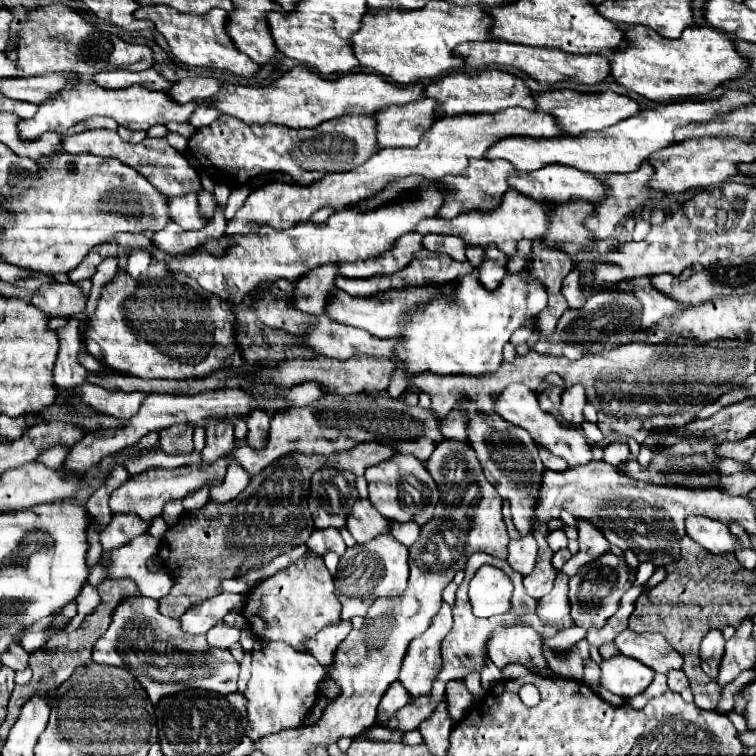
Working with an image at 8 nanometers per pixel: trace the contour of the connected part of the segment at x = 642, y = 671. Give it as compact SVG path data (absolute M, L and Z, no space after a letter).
M615 655L601 663L599 683L611 693L631 699L649 687L653 675L655 671L651 671L647 665L633 661L631 657Z

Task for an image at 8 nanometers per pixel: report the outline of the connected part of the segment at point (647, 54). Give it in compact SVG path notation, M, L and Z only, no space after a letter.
M627 25L627 49L611 55L611 77L615 83L653 101L683 97L705 97L715 87L741 79L749 73L749 59L735 49L735 39L713 27L687 27L679 39L665 39L643 25Z

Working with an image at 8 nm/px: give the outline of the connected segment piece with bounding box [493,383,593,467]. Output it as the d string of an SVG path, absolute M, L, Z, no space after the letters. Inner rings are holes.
M513 383L513 385L509 385L507 389L503 389L503 391L497 395L497 399L495 399L493 411L495 411L503 421L507 421L507 423L511 423L511 425L515 425L515 427L525 429L525 431L531 435L531 439L535 441L535 445L545 447L545 449L551 451L553 455L565 459L569 467L577 467L577 465L585 465L585 463L593 461L591 445L589 445L589 441L583 437L583 433L577 431L577 429L571 429L571 427L561 427L553 415L541 411L541 409L539 409L539 403L537 403L537 395L535 395L529 387L525 387L523 383Z

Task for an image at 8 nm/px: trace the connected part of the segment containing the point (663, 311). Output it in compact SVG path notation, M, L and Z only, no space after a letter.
M653 286L635 287L632 293L641 301L644 311L641 317L641 326L649 328L663 317L673 317L679 309L685 309L687 305L681 305L677 301L671 301L669 297L659 295Z

